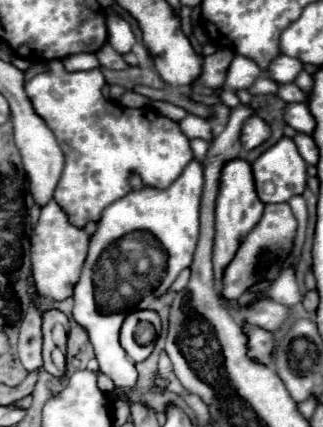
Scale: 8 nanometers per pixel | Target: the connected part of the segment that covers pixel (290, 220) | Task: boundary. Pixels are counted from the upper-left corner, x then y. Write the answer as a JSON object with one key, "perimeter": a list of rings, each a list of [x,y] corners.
{"perimeter":[[[286,202],[284,204],[266,204],[262,220],[250,230],[246,240],[240,244],[234,260],[226,268],[226,276],[222,280],[224,298],[238,300],[258,282],[274,282],[280,276],[282,266],[294,248],[296,228],[298,228],[298,222]]]}

